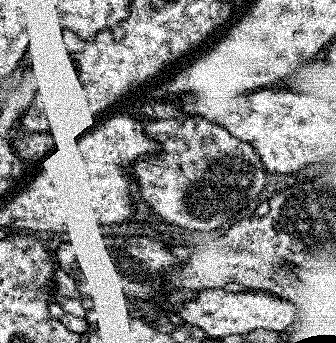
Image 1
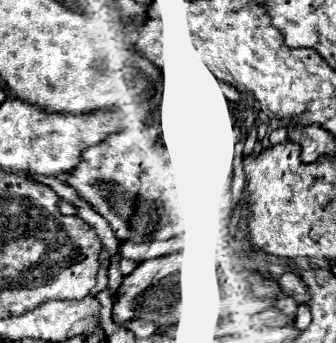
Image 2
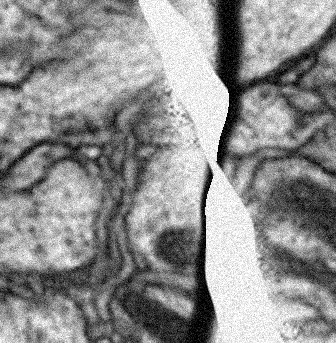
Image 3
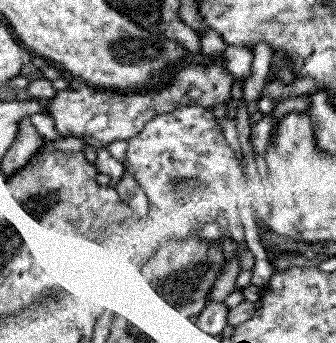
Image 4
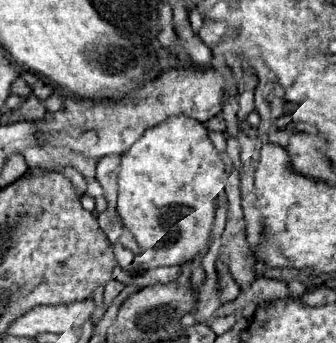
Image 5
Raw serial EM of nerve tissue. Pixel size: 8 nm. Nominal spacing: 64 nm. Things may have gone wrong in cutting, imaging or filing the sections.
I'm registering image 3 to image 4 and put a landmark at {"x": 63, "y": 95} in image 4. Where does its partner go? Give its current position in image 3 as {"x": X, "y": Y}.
{"x": 277, "y": 101}

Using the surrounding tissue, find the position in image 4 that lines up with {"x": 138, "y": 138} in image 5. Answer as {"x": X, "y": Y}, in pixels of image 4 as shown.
{"x": 147, "y": 124}

